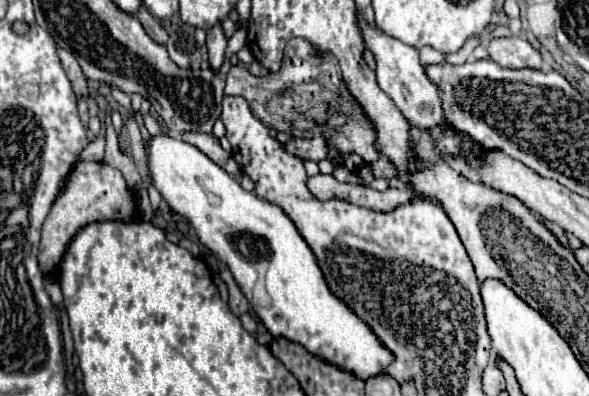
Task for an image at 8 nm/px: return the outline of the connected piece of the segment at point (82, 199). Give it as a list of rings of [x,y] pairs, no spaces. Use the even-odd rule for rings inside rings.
[[[79,160],[73,170],[67,176],[65,188],[61,196],[53,202],[51,212],[47,214],[41,230],[41,246],[39,246],[39,268],[45,276],[57,278],[59,276],[59,264],[63,260],[63,254],[69,246],[69,242],[75,238],[75,234],[93,222],[105,222],[105,220],[121,220],[121,222],[141,222],[141,210],[137,204],[137,194],[131,192],[131,186],[125,182],[123,174],[101,162],[87,162]]]

